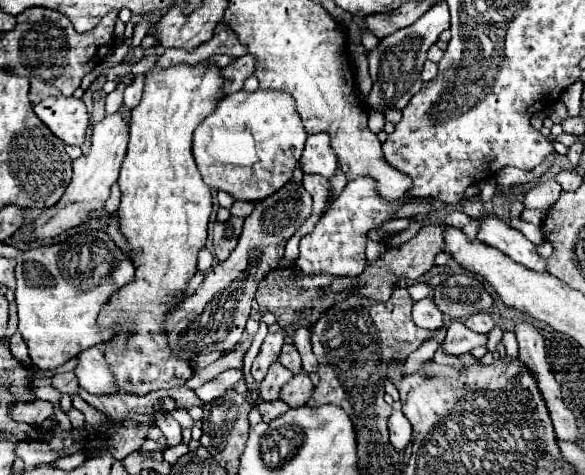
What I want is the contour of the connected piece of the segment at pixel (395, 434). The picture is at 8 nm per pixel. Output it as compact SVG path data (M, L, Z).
M394 410L392 416L390 416L390 422L388 422L388 428L390 428L390 442L392 442L392 446L398 452L402 452L412 440L412 426L410 426L410 422L406 420L406 416L400 410Z

